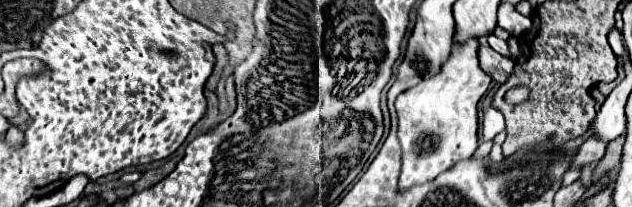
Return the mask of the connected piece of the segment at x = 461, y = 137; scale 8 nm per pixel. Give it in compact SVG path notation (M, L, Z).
M469 38L455 42L449 58L441 70L397 96L395 108L399 114L399 142L403 148L403 166L399 186L401 190L415 184L435 180L463 158L471 158L479 146L477 142L477 102L489 88L491 78L479 68L477 60L479 40Z

